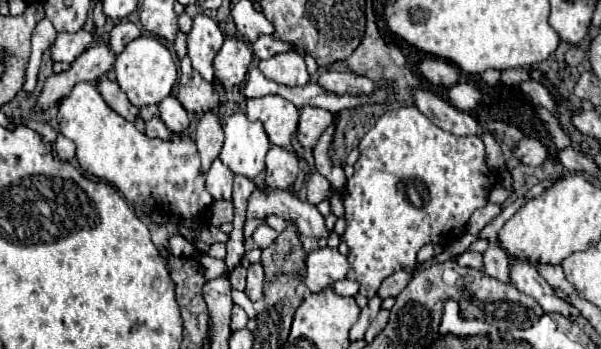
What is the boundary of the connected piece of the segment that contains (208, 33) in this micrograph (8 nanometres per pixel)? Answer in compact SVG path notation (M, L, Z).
M194 17L192 31L188 33L188 55L192 59L192 67L208 83L214 81L214 57L220 51L222 41L224 35L210 17Z

